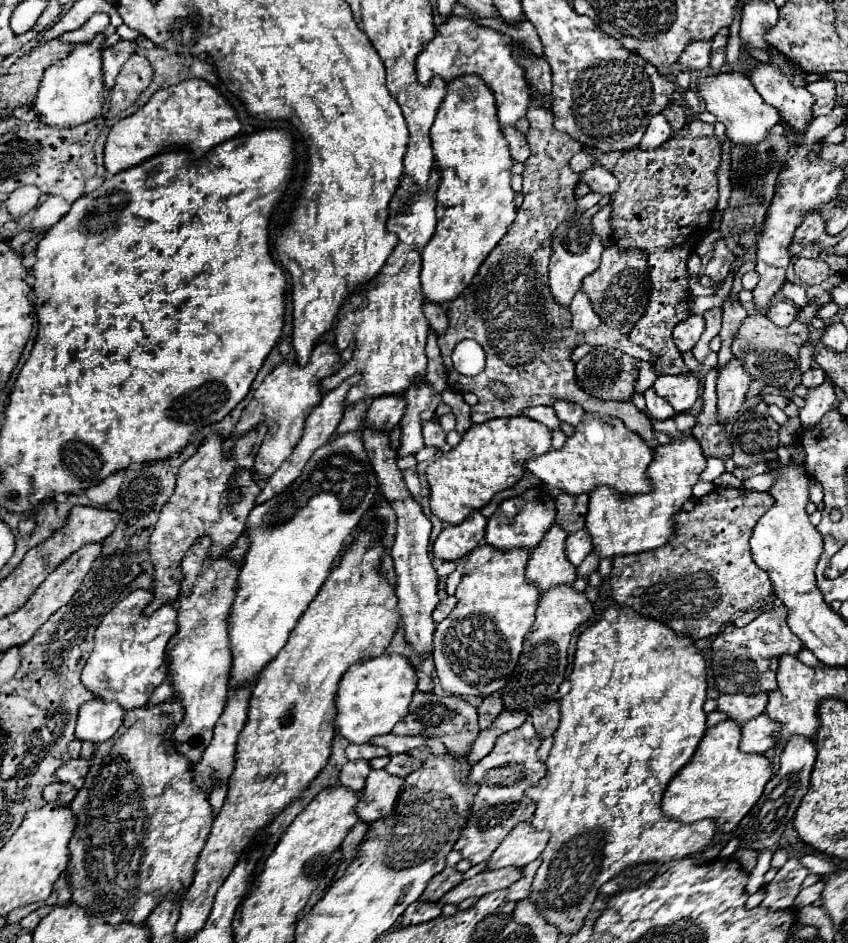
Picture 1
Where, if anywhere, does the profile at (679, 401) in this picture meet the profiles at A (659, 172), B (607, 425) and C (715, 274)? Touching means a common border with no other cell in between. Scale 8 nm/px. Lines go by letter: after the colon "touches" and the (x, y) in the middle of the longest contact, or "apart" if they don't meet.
A: touches (675, 374)
B: apart
C: apart

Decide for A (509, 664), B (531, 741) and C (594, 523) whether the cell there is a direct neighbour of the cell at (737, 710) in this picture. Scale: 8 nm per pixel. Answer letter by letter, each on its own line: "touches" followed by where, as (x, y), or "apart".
A: apart
B: apart
C: apart

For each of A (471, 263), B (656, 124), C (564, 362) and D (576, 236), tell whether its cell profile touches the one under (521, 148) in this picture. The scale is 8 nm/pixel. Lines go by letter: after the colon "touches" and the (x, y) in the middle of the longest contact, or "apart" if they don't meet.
A: touches (508, 144)
B: apart
C: touches (529, 148)
D: apart

